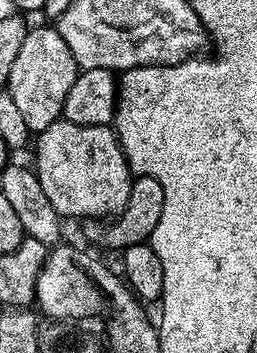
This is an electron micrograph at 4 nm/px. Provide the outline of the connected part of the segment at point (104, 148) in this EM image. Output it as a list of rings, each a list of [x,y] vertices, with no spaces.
[[[61,118],[46,126],[35,137],[34,146],[35,142],[36,177],[61,218],[108,218],[122,212],[130,197],[134,174],[128,168],[120,139],[109,125],[78,126]]]

